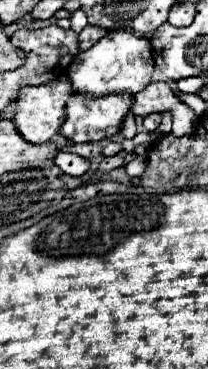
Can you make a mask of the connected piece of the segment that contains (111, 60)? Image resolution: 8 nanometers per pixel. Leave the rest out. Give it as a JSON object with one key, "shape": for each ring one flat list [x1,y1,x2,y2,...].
{"shape":[[109,30,95,46,77,54,71,62,67,76,73,82,73,90,89,96,105,96,113,92,137,94,149,82,153,74,153,46,147,38,133,34,131,30]]}

